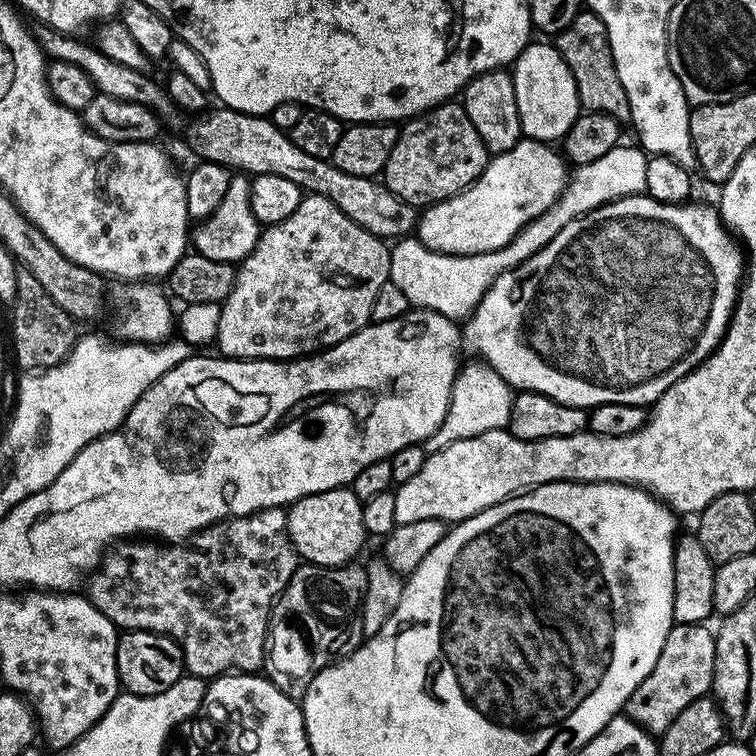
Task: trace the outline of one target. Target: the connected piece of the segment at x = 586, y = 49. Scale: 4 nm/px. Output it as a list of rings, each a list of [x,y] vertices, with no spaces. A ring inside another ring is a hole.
[[[581,10],[574,18],[574,22],[566,26],[566,30],[556,33],[554,47],[560,51],[562,58],[570,66],[570,74],[574,74],[574,82],[578,86],[578,98],[587,111],[605,112],[621,122],[631,121],[626,90],[622,90],[606,26],[602,18],[598,18],[598,14],[594,14],[591,10]]]

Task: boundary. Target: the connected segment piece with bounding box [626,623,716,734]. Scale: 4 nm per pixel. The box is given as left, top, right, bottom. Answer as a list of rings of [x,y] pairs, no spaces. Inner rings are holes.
[[[673,623],[666,638],[666,646],[662,646],[662,654],[658,654],[658,662],[654,666],[654,670],[650,670],[650,674],[646,674],[646,678],[638,686],[638,690],[634,690],[634,694],[630,694],[626,705],[626,715],[639,728],[645,728],[647,732],[653,734],[664,732],[666,726],[670,726],[670,722],[674,722],[674,718],[678,718],[678,714],[682,714],[682,710],[686,710],[686,706],[690,706],[690,702],[694,702],[694,698],[702,698],[711,693],[716,638],[713,629],[711,627],[708,629],[708,627],[707,623]]]

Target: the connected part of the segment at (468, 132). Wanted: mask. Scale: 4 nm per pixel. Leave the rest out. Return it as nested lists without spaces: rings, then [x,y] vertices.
[[[445,102],[411,117],[400,128],[398,142],[394,142],[390,158],[386,158],[382,183],[407,204],[437,204],[469,188],[484,173],[489,159],[488,148],[474,130],[463,103]]]

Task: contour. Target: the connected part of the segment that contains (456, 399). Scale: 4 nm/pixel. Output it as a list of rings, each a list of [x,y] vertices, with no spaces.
[[[483,362],[468,364],[456,373],[456,381],[452,387],[452,397],[446,410],[446,418],[442,426],[430,438],[423,442],[425,452],[437,452],[450,442],[458,442],[462,438],[474,438],[478,434],[486,434],[490,430],[507,429],[510,422],[512,397],[514,389],[507,384],[490,365]]]

